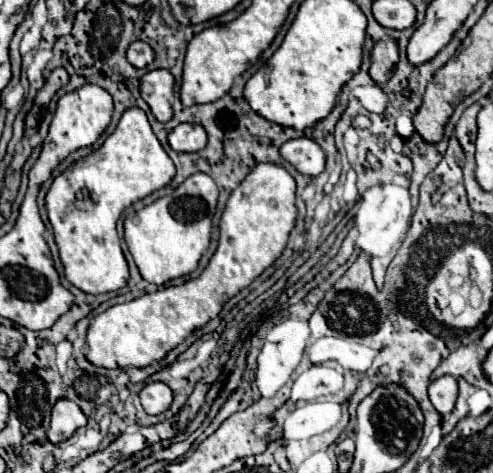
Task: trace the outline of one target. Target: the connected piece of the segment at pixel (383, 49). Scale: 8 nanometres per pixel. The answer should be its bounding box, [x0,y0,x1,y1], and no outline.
[370,41,400,85]

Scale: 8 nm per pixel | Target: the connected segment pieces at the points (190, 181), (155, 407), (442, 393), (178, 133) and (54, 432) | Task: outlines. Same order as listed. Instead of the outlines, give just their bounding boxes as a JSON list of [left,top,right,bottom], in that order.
[[124,175,218,285],[140,383,172,415],[428,375,458,419],[168,123,206,153],[48,399,86,443]]

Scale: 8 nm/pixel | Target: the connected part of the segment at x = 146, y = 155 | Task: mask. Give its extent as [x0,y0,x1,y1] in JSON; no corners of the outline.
[46,107,174,293]

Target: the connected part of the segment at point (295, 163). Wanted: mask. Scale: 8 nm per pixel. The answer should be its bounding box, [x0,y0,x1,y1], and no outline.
[280,137,326,175]

